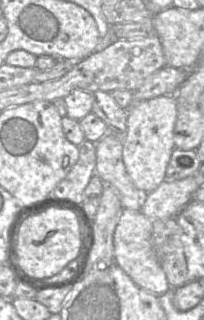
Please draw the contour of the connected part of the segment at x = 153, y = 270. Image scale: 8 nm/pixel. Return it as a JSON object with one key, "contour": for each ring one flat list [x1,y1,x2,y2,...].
{"contour":[[123,209,114,232,115,262,125,271,125,273,132,279,132,281,137,286,152,294,161,295,170,288,177,287,171,287,167,280,166,274,161,267,153,249,152,235,153,221,147,216,145,216,141,212,141,210]]}

